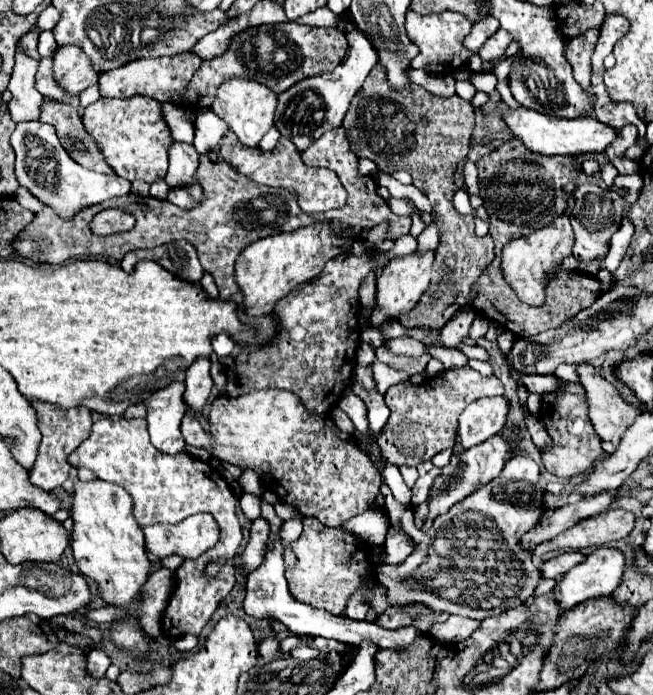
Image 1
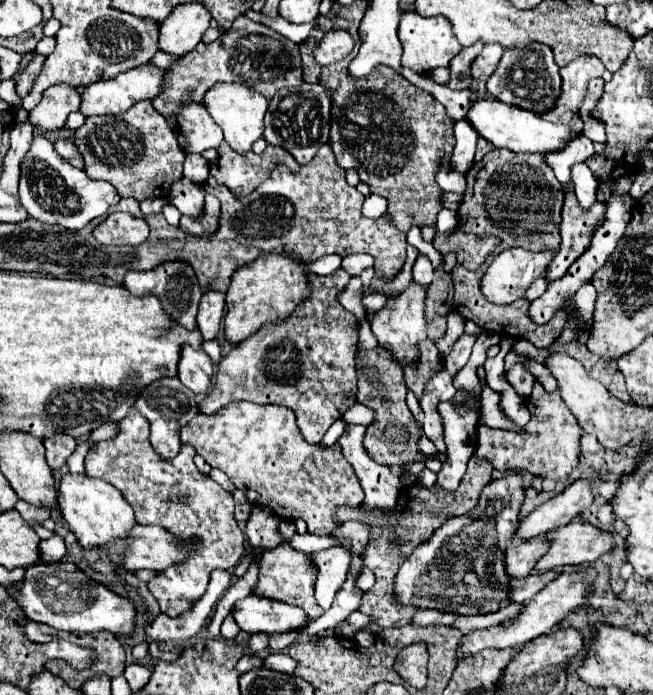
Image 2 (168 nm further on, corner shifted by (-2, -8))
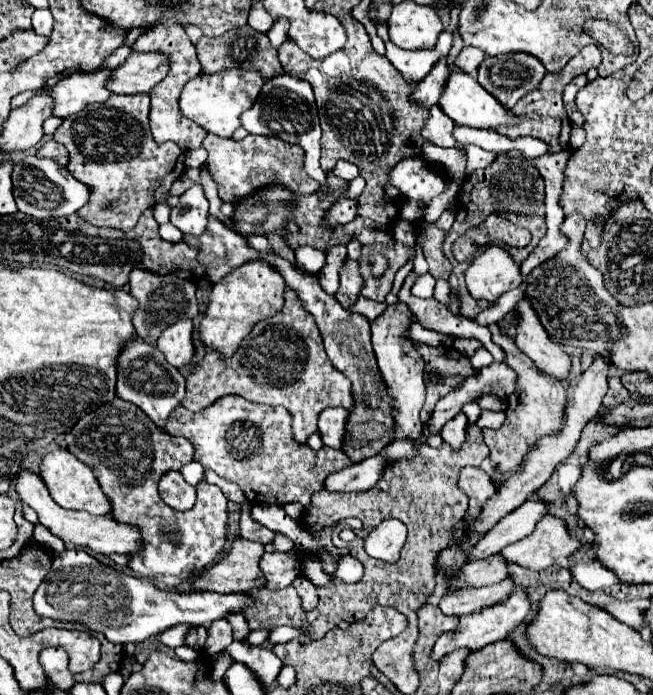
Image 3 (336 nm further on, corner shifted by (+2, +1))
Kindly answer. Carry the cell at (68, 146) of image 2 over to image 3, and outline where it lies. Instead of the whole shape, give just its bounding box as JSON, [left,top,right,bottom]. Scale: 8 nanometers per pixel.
[38,141,68,165]

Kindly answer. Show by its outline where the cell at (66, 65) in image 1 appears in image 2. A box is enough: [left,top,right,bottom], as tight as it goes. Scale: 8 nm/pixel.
[28,86,80,134]

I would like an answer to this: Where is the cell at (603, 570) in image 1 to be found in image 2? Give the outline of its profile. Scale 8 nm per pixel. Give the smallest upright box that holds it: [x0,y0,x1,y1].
[456,568,596,660]

